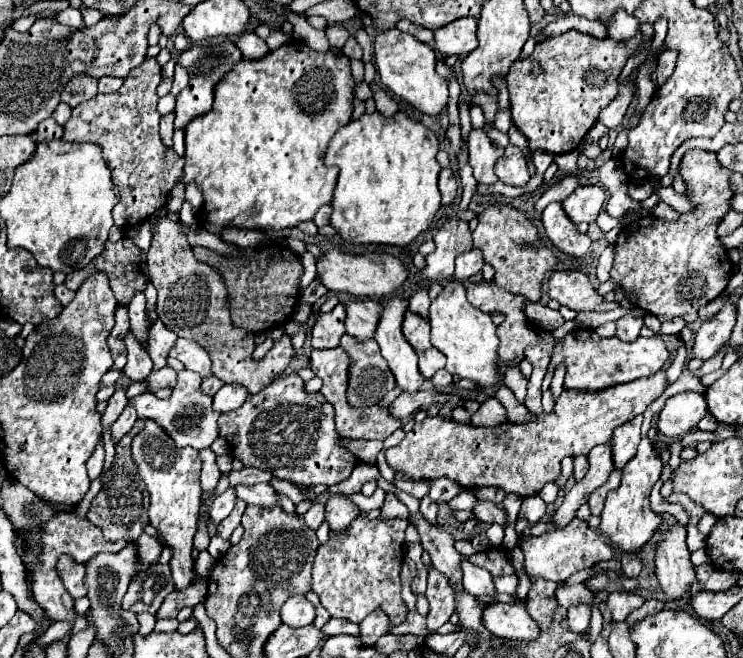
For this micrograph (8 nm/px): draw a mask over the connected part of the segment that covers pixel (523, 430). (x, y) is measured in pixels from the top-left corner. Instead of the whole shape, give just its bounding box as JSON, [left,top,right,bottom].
[386,340,666,498]

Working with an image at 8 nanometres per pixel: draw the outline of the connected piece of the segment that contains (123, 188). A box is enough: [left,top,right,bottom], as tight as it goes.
[64,58,184,230]

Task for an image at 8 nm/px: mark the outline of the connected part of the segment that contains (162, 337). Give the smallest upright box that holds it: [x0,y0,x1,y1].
[148,318,178,370]

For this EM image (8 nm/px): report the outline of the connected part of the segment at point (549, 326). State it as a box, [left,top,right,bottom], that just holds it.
[524,302,564,330]

